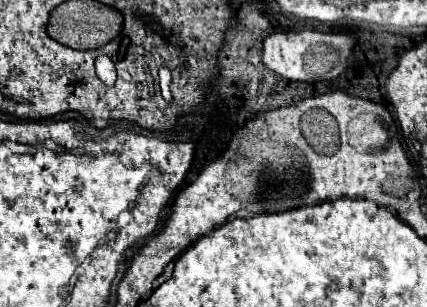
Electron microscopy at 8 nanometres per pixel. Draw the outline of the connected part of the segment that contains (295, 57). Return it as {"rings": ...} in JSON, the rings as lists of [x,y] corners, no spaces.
{"rings":[[[300,31],[300,33],[272,33],[264,39],[262,63],[272,73],[290,81],[328,81],[338,77],[350,59],[354,39],[340,33],[320,33],[320,31]]]}

